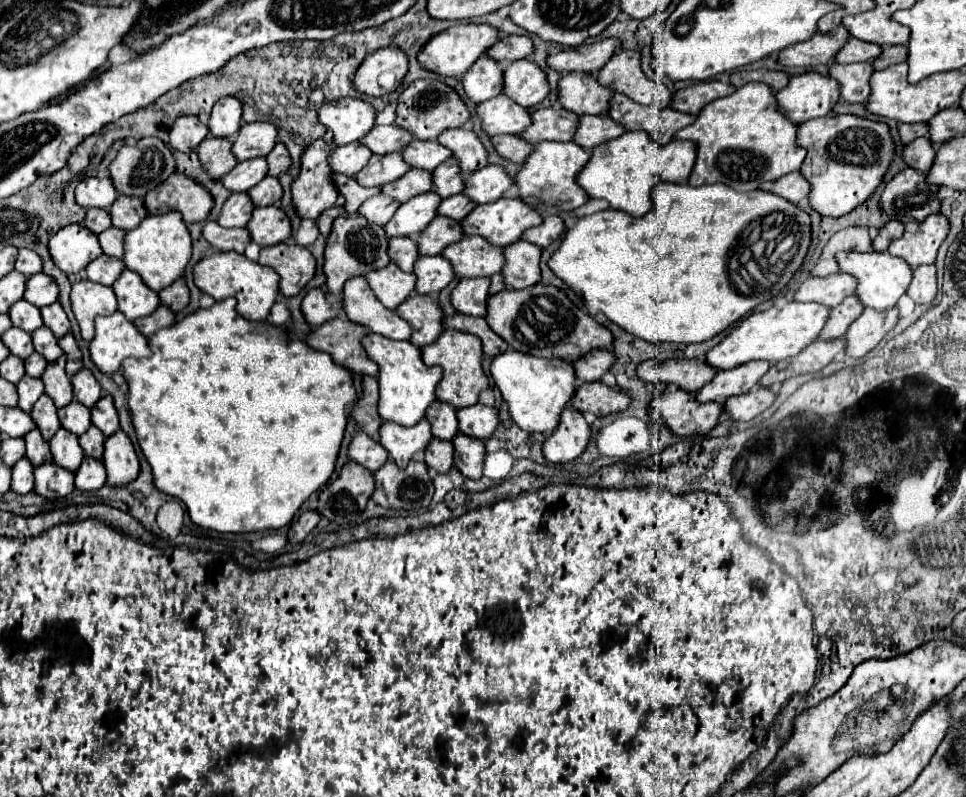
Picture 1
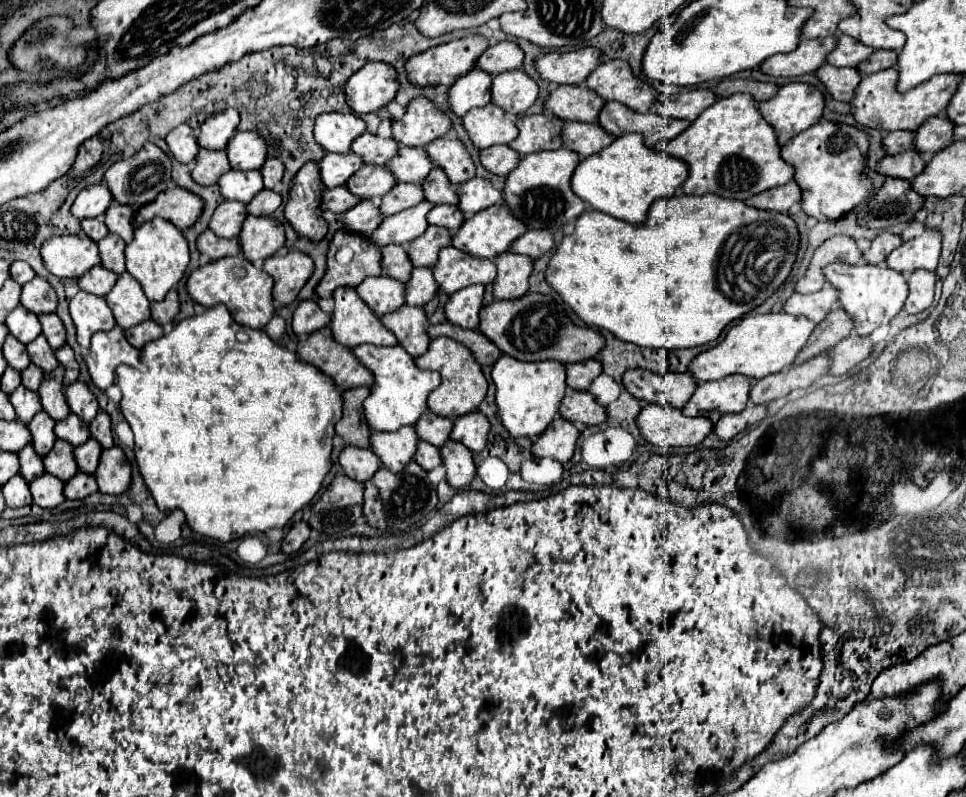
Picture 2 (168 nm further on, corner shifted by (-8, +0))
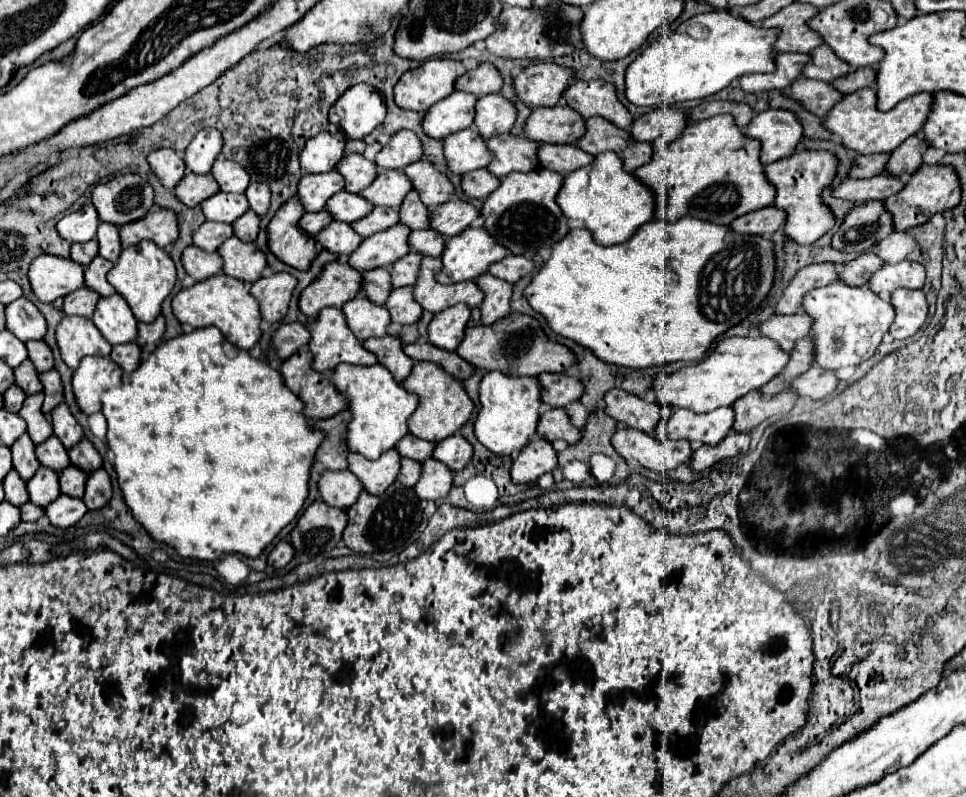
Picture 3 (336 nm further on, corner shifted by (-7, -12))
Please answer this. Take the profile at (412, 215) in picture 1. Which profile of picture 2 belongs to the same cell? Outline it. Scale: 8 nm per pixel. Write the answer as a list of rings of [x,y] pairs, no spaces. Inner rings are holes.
[[[421,202],[413,208],[407,208],[399,214],[387,216],[381,226],[373,232],[373,240],[379,246],[387,246],[387,244],[409,244],[415,238],[419,238],[419,234],[423,234],[427,230],[427,212],[431,210],[431,202]]]

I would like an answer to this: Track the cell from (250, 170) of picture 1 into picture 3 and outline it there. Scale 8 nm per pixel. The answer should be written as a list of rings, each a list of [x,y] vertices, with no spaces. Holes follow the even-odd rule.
[[[218,192],[210,196],[200,206],[206,220],[226,222],[226,224],[232,224],[236,218],[240,218],[248,210],[248,202],[244,194],[226,194],[226,192]]]

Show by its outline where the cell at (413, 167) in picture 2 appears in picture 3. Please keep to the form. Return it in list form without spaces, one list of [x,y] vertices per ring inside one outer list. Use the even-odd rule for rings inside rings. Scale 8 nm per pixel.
[[[380,170],[376,180],[368,188],[364,188],[360,194],[372,206],[398,208],[402,204],[402,198],[410,190],[412,190],[412,184],[402,170]]]

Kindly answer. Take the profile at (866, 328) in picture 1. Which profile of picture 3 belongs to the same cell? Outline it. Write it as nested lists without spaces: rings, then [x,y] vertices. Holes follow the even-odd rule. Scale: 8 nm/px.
[[[812,366],[808,372],[794,378],[794,382],[788,388],[792,388],[800,398],[822,400],[836,390],[836,384],[838,380],[834,372],[826,372],[826,370],[820,370],[818,366]]]

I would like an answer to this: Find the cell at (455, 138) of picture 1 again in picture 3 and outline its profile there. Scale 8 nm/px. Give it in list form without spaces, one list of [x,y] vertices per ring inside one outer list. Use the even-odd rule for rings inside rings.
[[[420,160],[404,168],[404,174],[408,174],[412,188],[420,194],[422,204],[428,206],[428,210],[434,210],[442,202],[450,200],[454,194],[454,188],[446,174],[440,174],[430,162]]]

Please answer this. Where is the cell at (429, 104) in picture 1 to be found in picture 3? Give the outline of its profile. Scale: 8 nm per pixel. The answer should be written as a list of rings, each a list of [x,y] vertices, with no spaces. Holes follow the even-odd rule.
[[[400,130],[392,140],[376,154],[376,166],[386,170],[402,170],[422,158],[422,144],[410,130]]]

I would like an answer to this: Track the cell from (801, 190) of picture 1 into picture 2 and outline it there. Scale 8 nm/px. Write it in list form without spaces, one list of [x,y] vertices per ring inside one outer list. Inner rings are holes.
[[[795,180],[777,186],[775,190],[765,190],[763,194],[755,194],[753,198],[747,200],[749,206],[761,208],[761,210],[771,210],[771,212],[787,212],[793,204],[801,202],[801,192]]]

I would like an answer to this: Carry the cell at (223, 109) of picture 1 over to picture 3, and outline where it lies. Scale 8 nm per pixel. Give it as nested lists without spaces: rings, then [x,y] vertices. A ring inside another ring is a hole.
[[[214,128],[200,130],[184,152],[184,164],[194,174],[208,174],[222,150],[222,134]]]

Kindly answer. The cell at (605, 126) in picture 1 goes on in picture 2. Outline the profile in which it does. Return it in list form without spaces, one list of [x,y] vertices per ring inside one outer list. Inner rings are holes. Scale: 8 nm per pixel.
[[[567,122],[563,126],[563,146],[569,150],[575,150],[579,158],[587,158],[591,154],[597,154],[605,146],[609,146],[615,138],[607,134],[597,122]]]

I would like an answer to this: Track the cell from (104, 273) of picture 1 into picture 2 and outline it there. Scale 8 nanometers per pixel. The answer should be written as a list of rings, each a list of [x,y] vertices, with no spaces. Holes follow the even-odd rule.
[[[93,266],[91,270],[87,270],[87,274],[83,274],[79,278],[79,288],[87,290],[91,294],[97,296],[107,296],[111,292],[111,288],[117,282],[117,274],[111,274],[111,270],[107,270],[105,266]]]

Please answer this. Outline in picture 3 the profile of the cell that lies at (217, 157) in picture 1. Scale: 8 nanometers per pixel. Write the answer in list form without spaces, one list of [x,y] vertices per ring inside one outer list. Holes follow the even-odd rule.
[[[192,172],[184,174],[184,178],[174,188],[174,196],[188,208],[198,206],[216,192],[218,192],[218,184],[212,178],[212,174],[192,174]]]

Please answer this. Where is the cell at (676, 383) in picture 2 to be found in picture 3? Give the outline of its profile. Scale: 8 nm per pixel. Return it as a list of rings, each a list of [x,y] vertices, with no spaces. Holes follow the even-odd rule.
[[[618,388],[604,394],[604,412],[616,422],[646,434],[652,434],[662,418],[662,408],[658,404],[644,402],[642,398]]]

